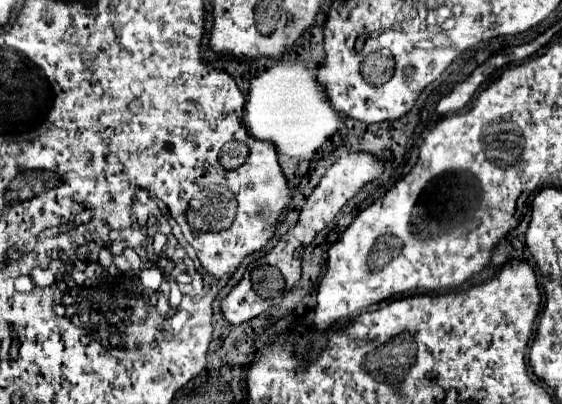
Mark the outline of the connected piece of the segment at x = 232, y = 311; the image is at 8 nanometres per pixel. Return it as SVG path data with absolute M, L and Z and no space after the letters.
M244 277L226 299L222 299L222 313L232 325L240 325L258 317L272 307L272 299L262 299L254 289L250 277Z

